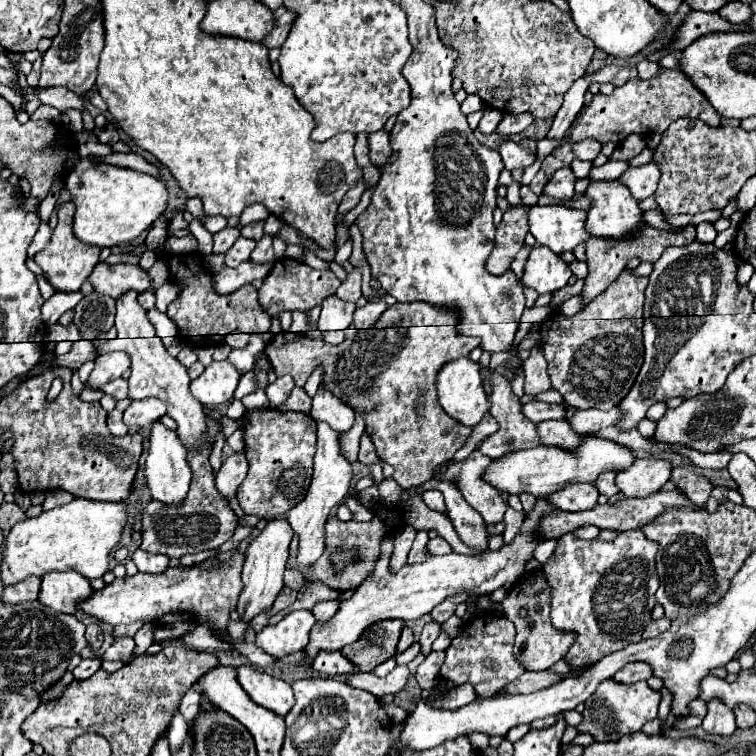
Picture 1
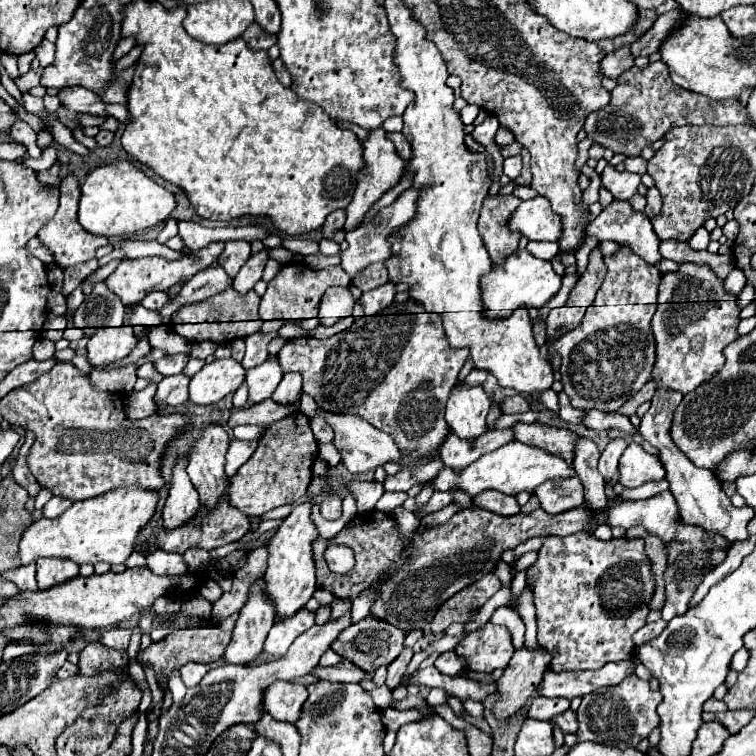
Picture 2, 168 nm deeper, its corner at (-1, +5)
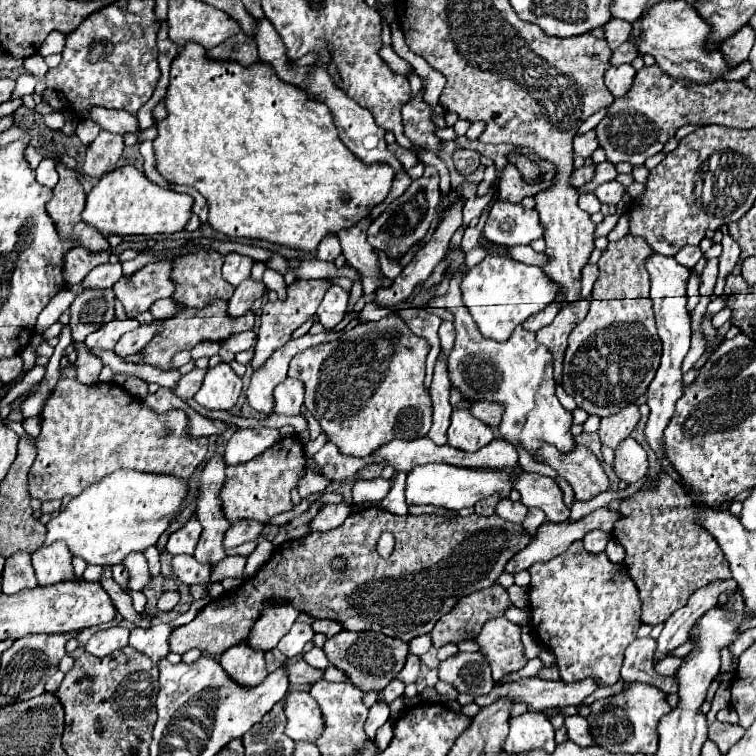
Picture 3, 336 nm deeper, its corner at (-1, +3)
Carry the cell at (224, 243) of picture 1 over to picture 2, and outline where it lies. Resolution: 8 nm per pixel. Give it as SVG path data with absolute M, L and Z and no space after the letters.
M209 243L207 247L199 249L197 253L189 253L183 255L181 259L165 259L165 257L143 257L143 259L123 259L119 263L119 267L105 279L107 287L123 301L125 307L133 307L135 303L139 303L147 293L151 291L167 291L187 279L191 279L195 273L211 267L219 253L223 251L223 243Z

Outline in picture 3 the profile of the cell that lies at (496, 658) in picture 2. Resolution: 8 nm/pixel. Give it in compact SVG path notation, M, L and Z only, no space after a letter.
M495 617L493 621L487 621L487 625L479 631L479 637L475 637L479 653L487 657L487 663L493 669L495 681L507 673L519 671L527 663L519 635L521 631L515 623L507 617Z

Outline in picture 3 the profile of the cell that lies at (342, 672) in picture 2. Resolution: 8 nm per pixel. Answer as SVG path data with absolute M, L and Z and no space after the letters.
M305 661L295 663L289 669L289 681L291 685L307 685L307 683L317 683L319 679L323 679L325 671L323 669L311 669Z

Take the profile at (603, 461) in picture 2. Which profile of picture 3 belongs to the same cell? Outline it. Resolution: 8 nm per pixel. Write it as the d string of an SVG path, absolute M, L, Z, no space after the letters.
M627 405L627 409L621 409L617 415L601 419L601 427L599 427L601 443L611 449L617 449L619 443L631 435L639 419L641 415L639 415L637 405Z

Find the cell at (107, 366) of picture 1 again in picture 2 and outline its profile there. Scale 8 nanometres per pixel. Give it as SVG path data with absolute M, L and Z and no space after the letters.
M131 325L103 327L93 337L89 337L87 359L97 369L103 365L115 367L135 345L137 345L137 339L133 335Z

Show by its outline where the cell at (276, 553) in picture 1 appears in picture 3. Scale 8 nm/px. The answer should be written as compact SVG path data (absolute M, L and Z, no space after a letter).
M247 639L227 649L221 655L219 663L231 675L231 679L247 687L259 685L267 675L263 653L259 653L259 649L251 649L251 645L247 645Z

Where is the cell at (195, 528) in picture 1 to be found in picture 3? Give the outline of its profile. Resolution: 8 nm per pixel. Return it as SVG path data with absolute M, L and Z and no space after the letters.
M235 521L227 529L227 537L223 541L223 547L231 549L241 543L253 541L261 531L263 531L263 525L259 525L259 521Z

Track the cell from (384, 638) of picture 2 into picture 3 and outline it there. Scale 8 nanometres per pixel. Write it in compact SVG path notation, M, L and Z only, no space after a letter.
M343 629L341 633L325 641L323 651L327 653L327 659L331 661L331 665L345 671L351 683L357 685L361 691L371 691L371 689L383 691L391 683L391 679L395 679L397 673L403 669L405 657L409 653L409 645L405 641L381 635L381 633L373 633L373 631L353 633Z

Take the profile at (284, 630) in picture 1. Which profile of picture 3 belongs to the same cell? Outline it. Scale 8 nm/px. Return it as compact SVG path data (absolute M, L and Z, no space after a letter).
M295 623L291 627L291 631L279 641L277 649L285 655L285 657L293 657L297 653L301 653L305 649L305 645L313 639L315 631L311 629L309 623Z

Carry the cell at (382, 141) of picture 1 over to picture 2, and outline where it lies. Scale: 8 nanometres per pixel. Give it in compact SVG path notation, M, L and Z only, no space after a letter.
M389 133L387 135L393 143L395 143L395 149L397 149L397 153L405 159L405 161L409 161L411 159L411 145L409 145L409 141L401 135L401 133Z

